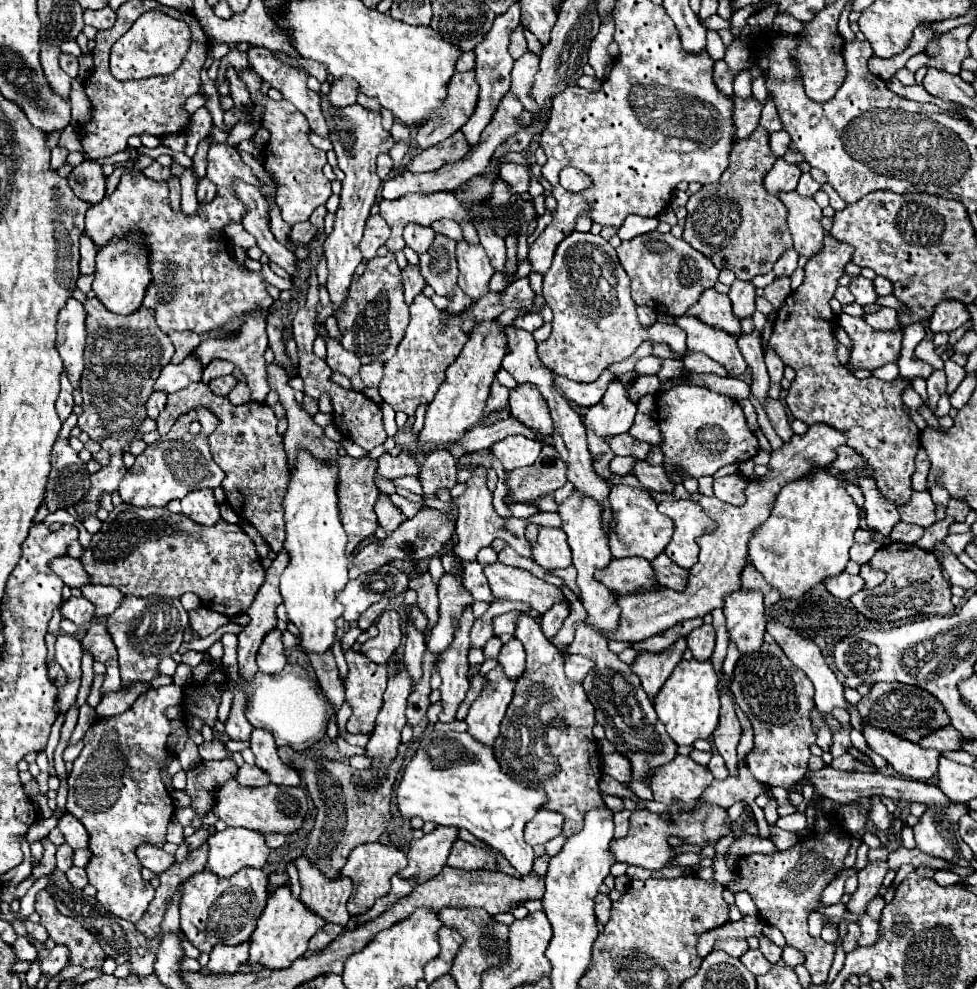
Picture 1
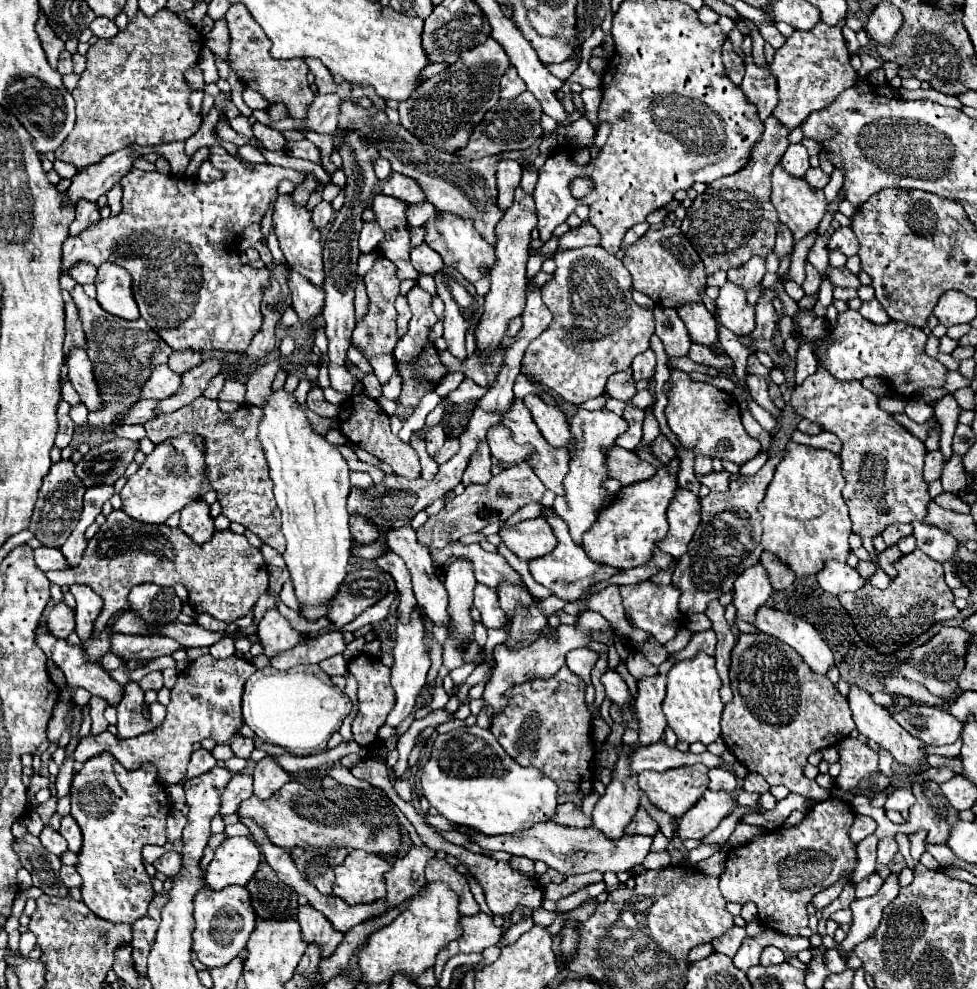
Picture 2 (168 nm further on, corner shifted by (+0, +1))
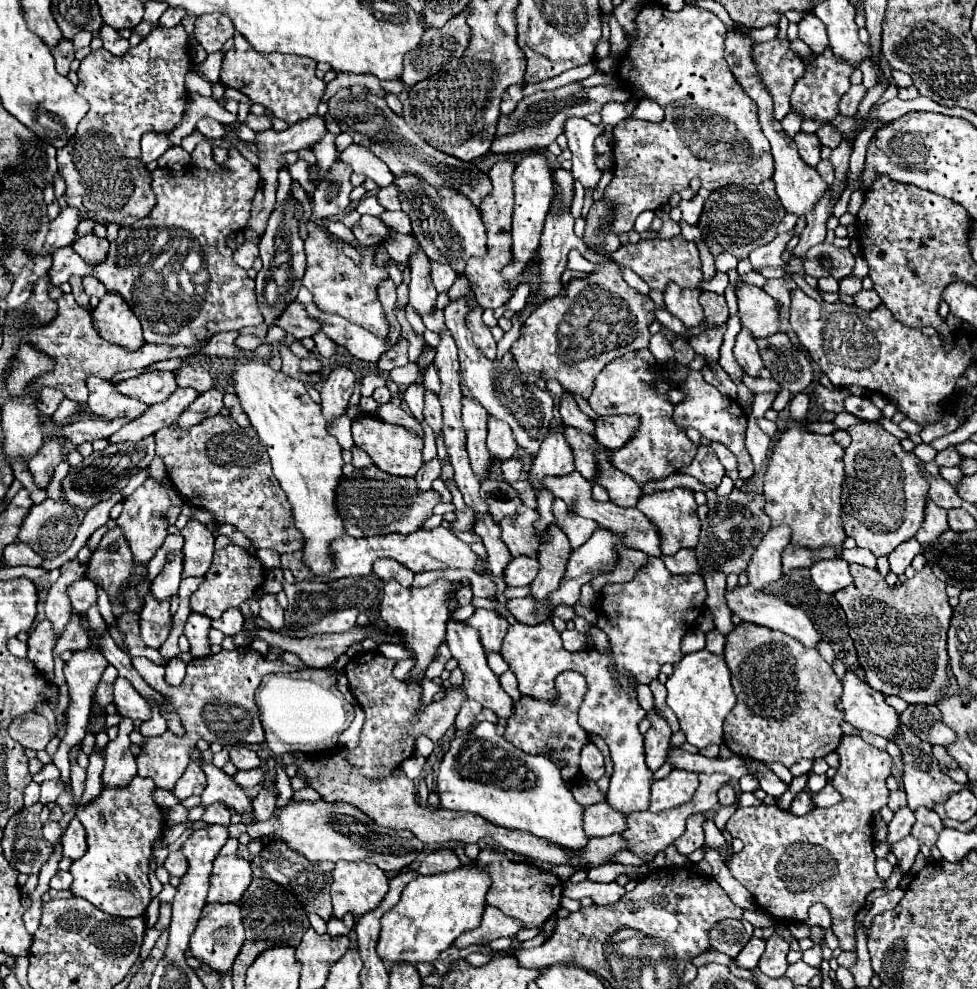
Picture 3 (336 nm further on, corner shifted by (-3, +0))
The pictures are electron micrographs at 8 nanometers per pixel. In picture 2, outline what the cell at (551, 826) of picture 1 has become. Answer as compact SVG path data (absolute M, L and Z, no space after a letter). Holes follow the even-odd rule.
M560 804L556 808L554 822L562 824L562 826L576 826L576 828L588 828L588 826L592 826L592 818L586 816L580 810L580 806L572 806L572 804Z

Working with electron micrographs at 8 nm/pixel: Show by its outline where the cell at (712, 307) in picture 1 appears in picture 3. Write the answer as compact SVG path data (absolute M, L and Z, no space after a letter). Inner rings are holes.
M739 283L735 295L741 327L749 329L753 337L767 337L779 331L779 313L775 311L775 299L771 295L749 283Z

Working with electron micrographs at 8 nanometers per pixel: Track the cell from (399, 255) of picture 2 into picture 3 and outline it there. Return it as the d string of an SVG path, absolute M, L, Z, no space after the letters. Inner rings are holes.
M369 195L357 205L357 211L361 215L381 215L385 209L383 209L383 205L379 203L379 199L375 195Z

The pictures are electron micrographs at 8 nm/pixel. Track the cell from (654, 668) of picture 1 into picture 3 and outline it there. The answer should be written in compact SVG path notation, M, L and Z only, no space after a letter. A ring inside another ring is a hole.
M657 707L647 711L647 719L651 721L651 727L645 733L645 757L647 757L647 767L657 771L665 763L665 757L667 757L667 751L669 751L671 727L661 717Z

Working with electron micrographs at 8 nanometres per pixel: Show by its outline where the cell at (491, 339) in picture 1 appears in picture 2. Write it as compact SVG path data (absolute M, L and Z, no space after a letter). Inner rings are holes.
M516 188L516 196L514 196L514 204L504 212L504 218L496 224L496 262L490 270L490 292L486 294L486 304L484 304L484 316L478 322L476 328L476 346L482 350L496 350L502 348L502 338L506 336L506 324L512 316L520 316L524 310L524 302L526 302L526 260L530 256L530 232L536 228L536 208L534 208L534 198L530 194L526 194L522 188Z

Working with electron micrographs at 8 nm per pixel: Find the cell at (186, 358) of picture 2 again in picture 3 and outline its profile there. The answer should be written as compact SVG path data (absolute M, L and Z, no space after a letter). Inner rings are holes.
M187 363L177 371L177 385L179 387L193 387L199 393L205 393L213 387L211 375L199 363Z

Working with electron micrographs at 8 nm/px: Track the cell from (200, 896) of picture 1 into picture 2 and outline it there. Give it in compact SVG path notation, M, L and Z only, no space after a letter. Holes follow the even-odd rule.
M204 886L194 898L194 920L196 930L192 934L192 950L208 968L226 966L232 958L236 958L246 948L246 942L256 926L250 894L242 886L228 886L220 892L208 890L208 886Z

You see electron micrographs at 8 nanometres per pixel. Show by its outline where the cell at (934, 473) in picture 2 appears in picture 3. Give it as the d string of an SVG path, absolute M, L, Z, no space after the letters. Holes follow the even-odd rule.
M947 447L945 451L937 453L937 457L935 457L933 461L935 461L939 467L955 467L955 465L961 463L961 457L959 457L959 453L955 451L955 447Z

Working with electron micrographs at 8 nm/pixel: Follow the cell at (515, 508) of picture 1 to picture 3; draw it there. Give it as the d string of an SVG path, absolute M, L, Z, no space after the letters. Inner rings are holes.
M513 557L513 561L507 565L507 579L505 583L509 587L519 587L519 585L529 585L535 575L539 573L539 559L533 557Z

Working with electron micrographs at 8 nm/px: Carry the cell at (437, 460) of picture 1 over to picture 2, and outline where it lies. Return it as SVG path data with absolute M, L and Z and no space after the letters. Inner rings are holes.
M436 424L436 426L428 428L428 430L426 430L426 434L424 434L424 438L426 438L428 454L430 454L430 456L434 456L434 454L440 450L440 446L444 444L444 440L446 440L444 430L442 430L442 424Z

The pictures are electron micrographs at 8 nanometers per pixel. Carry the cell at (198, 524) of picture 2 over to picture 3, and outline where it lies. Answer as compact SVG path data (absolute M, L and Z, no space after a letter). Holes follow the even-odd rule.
M191 519L181 529L181 535L185 537L185 545L183 545L185 563L183 563L181 579L205 575L213 557L213 541L215 541L213 533L207 529L207 525Z

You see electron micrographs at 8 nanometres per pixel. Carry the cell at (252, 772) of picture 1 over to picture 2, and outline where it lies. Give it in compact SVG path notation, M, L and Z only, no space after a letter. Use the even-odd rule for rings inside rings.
M234 774L232 780L228 782L226 790L222 792L220 798L220 816L228 816L228 814L236 814L240 802L244 802L246 798L252 796L252 776L250 774Z

